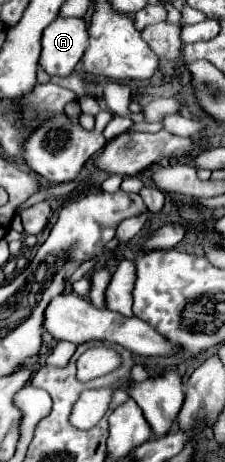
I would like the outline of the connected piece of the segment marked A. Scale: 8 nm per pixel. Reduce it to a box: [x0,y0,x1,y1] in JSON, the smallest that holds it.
[39,17,89,75]

